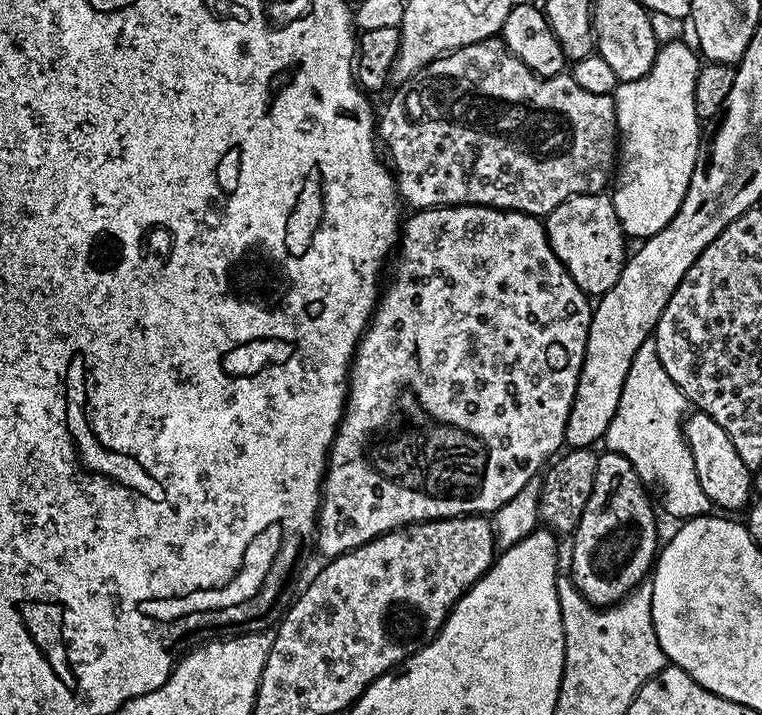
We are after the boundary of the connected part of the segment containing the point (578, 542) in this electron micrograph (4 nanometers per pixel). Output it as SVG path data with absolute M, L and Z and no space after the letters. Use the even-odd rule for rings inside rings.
M611 450L599 453L590 502L586 502L586 510L582 510L582 518L570 536L570 579L591 604L619 604L625 596L641 587L653 571L658 555L656 512L647 490L645 481L625 456Z

